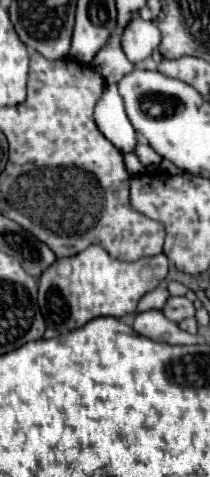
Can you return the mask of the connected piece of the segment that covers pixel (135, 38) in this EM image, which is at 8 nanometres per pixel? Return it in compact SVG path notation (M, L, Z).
M141 16L133 18L121 34L121 48L133 64L145 60L159 46L159 42L159 28L151 20L143 20Z

